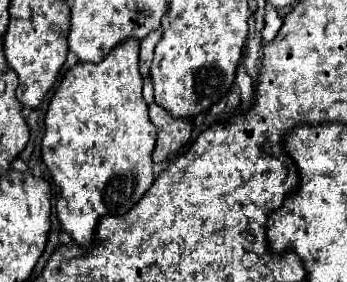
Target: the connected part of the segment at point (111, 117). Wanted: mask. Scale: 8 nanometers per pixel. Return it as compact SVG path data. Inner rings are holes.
M138 39L118 43L100 63L78 63L66 71L60 87L50 99L46 113L46 133L42 139L42 159L50 169L56 187L56 213L62 229L80 245L88 247L96 225L106 215L128 213L154 181L152 149L156 127L148 119L148 105L142 99L142 77L138 71Z

